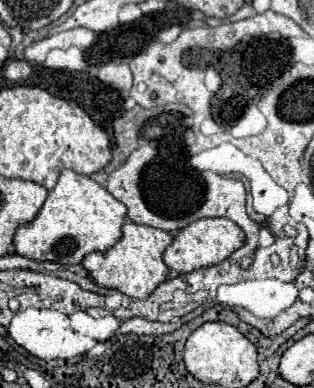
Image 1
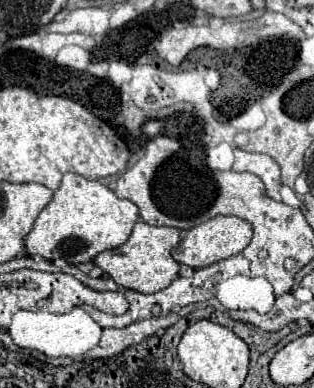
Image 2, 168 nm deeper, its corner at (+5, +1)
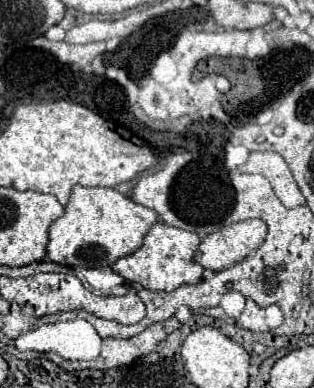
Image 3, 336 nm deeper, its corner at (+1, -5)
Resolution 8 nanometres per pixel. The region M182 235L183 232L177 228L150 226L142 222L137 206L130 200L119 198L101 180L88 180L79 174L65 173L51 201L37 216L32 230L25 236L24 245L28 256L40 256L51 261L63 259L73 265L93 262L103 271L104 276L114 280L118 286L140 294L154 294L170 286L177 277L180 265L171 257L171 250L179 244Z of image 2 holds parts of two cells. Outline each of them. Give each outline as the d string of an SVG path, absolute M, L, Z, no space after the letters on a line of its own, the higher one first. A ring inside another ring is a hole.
M65 173L59 188L54 190L51 201L37 216L32 230L24 238L26 255L40 256L51 261L63 259L67 264L83 265L83 263L92 262L93 258L104 250L122 246L129 239L133 225L139 219L137 206L130 200L119 198L114 190L109 189L101 180L88 180L79 174Z
M139 219L133 225L129 239L122 246L100 252L92 262L118 286L140 294L154 294L170 286L171 281L177 277L180 265L171 257L171 250L179 244L182 235L183 232L177 228L150 226Z

